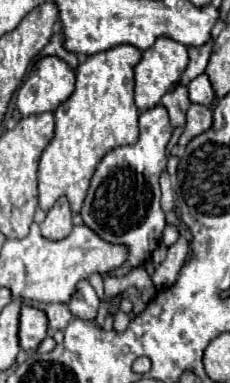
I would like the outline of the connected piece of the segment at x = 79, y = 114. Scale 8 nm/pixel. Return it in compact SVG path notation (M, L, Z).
M118 45L90 55L76 69L76 91L56 109L56 133L44 149L38 169L40 209L48 211L60 197L70 201L72 213L80 213L90 179L100 159L122 145L138 139L138 109L134 105L134 67L142 51L132 45Z

